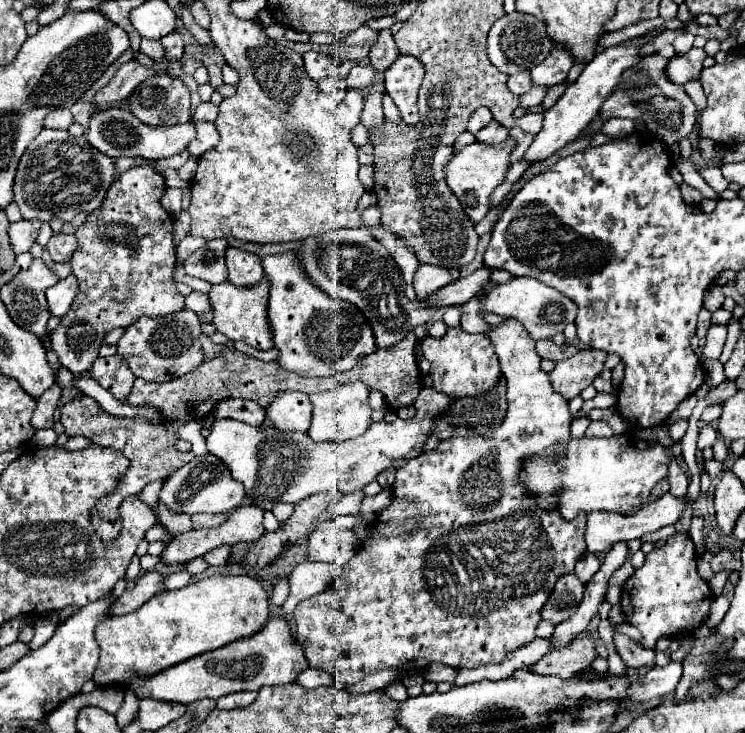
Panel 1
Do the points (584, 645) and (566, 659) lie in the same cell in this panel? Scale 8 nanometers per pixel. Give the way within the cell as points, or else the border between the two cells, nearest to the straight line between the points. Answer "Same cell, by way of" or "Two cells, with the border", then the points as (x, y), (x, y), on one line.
Same cell, by way of (578, 655)

